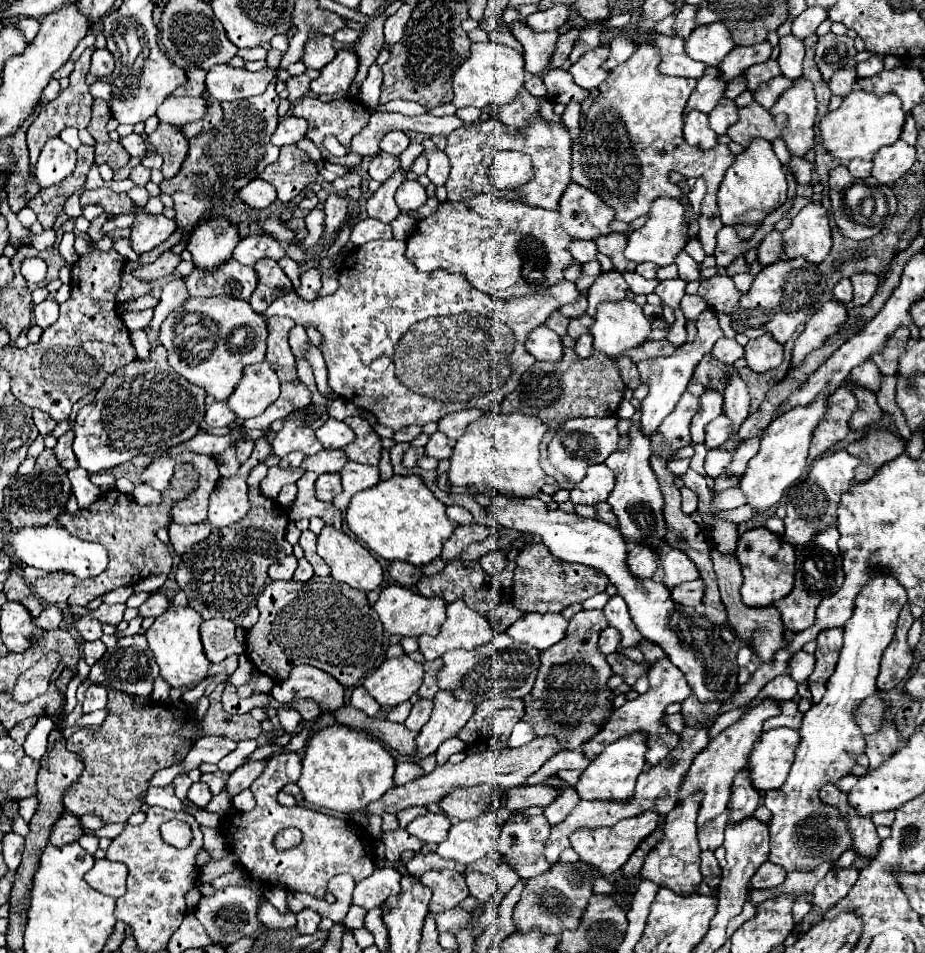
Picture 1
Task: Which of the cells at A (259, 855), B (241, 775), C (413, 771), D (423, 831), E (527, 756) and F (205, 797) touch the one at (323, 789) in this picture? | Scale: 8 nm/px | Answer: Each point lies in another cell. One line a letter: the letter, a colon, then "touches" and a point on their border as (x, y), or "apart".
A: touches (301, 768)
B: apart
C: touches (394, 771)
D: apart
E: touches (378, 799)
F: apart

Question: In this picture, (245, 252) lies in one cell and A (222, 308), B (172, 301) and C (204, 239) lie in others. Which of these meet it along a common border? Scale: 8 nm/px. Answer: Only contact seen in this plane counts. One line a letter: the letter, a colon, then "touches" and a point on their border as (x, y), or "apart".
A: apart
B: apart
C: touches (234, 249)

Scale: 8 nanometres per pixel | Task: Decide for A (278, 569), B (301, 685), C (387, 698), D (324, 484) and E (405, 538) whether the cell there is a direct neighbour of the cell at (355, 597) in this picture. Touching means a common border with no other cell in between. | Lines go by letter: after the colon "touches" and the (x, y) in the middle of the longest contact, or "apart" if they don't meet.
A: touches (281, 579)
B: touches (314, 667)
C: touches (368, 674)
D: apart
E: apart

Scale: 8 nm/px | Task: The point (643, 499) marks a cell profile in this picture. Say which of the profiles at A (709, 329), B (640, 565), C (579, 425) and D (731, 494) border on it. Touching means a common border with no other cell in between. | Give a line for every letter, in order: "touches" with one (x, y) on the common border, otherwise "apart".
A: touches (639, 426)
B: touches (646, 547)
C: touches (609, 455)
D: apart

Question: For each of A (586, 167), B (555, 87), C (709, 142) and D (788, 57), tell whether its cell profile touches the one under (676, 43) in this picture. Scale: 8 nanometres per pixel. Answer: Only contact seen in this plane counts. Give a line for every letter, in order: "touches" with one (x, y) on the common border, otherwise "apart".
A: touches (660, 62)
B: apart
C: apart
D: apart

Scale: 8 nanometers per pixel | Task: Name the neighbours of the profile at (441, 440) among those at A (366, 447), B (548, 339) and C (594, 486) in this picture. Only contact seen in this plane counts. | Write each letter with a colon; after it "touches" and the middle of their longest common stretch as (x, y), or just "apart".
A: apart
B: apart
C: apart

